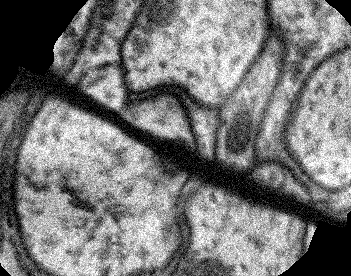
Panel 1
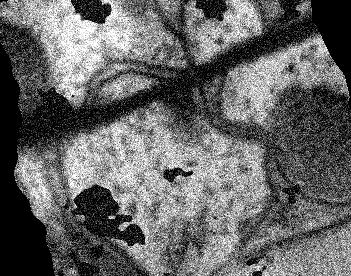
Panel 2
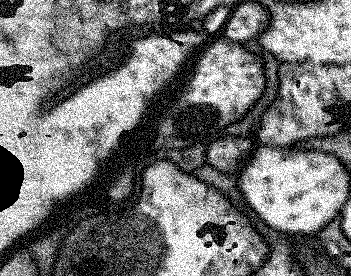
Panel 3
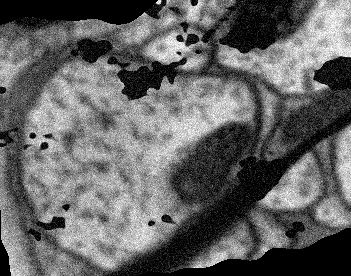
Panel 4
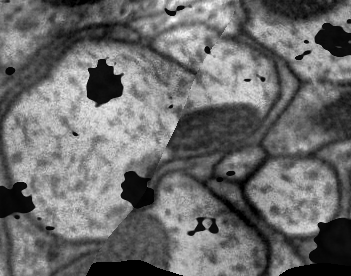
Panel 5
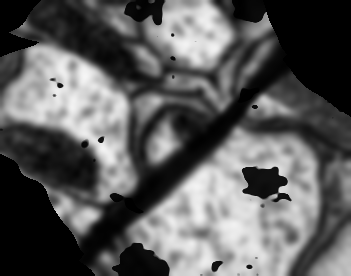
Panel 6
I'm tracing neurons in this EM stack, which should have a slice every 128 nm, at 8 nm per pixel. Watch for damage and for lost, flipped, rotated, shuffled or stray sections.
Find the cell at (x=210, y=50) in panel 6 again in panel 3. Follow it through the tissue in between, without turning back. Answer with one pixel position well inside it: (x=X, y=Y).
(x=293, y=191)

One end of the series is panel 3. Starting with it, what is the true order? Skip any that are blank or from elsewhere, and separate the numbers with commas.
3, 2, 5, 4, 6, 1

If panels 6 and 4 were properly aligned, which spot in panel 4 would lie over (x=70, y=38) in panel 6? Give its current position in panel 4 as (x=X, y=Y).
(x=328, y=110)

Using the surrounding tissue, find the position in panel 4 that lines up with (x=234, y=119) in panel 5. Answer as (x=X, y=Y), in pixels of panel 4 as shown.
(x=235, y=142)

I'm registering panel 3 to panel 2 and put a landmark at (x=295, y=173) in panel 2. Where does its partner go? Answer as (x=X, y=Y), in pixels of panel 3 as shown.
(x=84, y=229)

